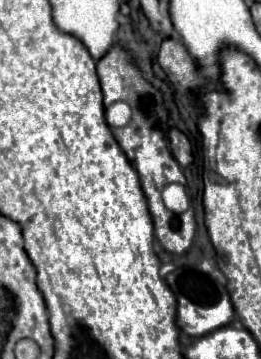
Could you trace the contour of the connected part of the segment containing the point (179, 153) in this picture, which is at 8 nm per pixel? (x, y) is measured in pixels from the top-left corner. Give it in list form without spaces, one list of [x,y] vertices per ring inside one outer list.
[[[173,128],[169,132],[169,144],[171,144],[171,152],[173,152],[175,160],[183,168],[187,168],[187,166],[193,164],[193,148],[191,148],[191,142],[189,142],[189,138],[181,130]]]

